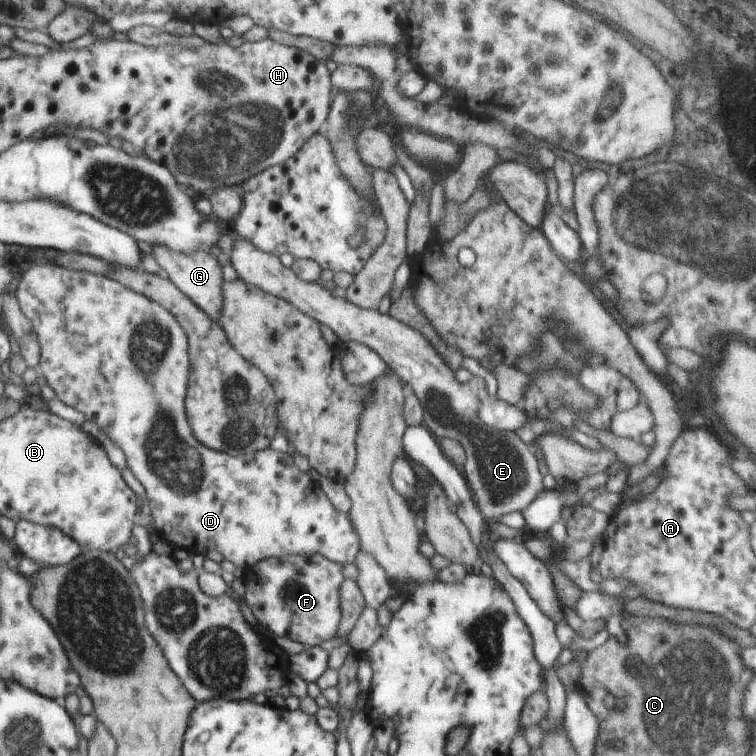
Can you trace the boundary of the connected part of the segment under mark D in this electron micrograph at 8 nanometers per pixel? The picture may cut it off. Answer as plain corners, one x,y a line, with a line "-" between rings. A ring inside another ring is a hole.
35,264
31,266
22,276
22,280
16,290
16,296
20,301
21,309
30,319
42,347
42,358
38,368
39,374
43,375
47,380
56,397
68,406
80,411
87,418
87,421
95,422
115,445
124,452
127,468
146,490
146,497
152,510
153,528
162,539
188,552
194,551
193,547
196,543
208,545
209,549
218,551
224,560
233,563
235,567
241,568
255,566
263,558
316,554
322,555
326,560
333,563
354,564
353,560
362,552
360,534
357,533
351,518
345,512
336,512
331,507
329,500
321,491
318,481
308,478
308,474
300,472
295,467
294,456
290,456
286,452
273,451
268,447
251,455
233,457
229,456
228,453
205,447
197,440
192,424
189,422
189,412
186,410
192,375
190,343
186,331
172,313
157,302
150,300
147,296
126,288
123,284
107,275
72,270
57,264

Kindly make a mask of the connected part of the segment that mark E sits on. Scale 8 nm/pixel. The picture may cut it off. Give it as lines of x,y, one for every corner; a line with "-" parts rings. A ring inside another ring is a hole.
234,235
233,239
229,261
235,269
238,279
244,284
255,286
265,293
285,300
306,316
313,318
318,324
329,327
340,340
341,345
354,341
373,350
385,362
391,372
395,372
401,381
411,388
423,412
422,424
433,434
433,437
437,440
446,437
460,441
464,447
464,452
467,454
463,467
464,479
470,489
475,506
488,525
501,520
501,516
505,516
505,513
525,510
527,505
531,504
541,492
545,492
545,474
547,471
543,468
539,451
531,448
530,443
521,440
521,436
517,436
517,432
494,432
484,426
481,423
480,415
481,396
477,396
477,388
473,388
473,384
461,383
461,380
457,380
457,369
453,369
448,361
445,362
417,330
394,320
387,314
379,314
377,309
361,309
350,304
345,298
332,296
321,282
309,283
300,280
289,267
280,264
279,258
257,249
251,241
239,239

